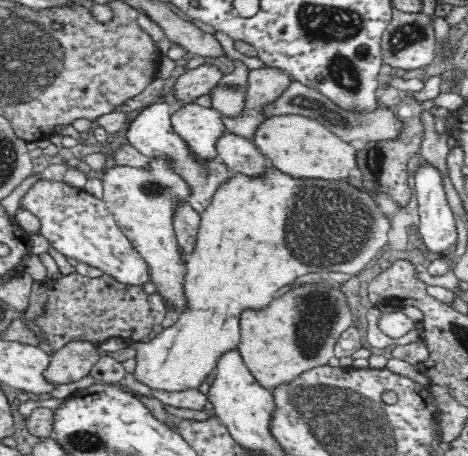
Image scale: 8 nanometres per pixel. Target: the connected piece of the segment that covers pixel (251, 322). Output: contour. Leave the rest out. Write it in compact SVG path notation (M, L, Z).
M324 276L316 284L310 282L288 289L260 310L246 308L240 312L237 347L249 371L264 388L290 382L314 366L328 365L328 360L335 356L334 345L340 334L354 326L348 297L340 286Z

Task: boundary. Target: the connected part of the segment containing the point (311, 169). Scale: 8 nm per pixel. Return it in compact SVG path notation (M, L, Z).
M300 114L268 117L256 128L255 146L280 172L296 178L346 179L357 164L357 154L326 126Z

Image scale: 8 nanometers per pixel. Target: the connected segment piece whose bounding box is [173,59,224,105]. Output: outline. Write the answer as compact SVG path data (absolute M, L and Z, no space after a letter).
M207 59L198 68L186 70L186 73L176 80L173 89L176 98L182 100L179 104L187 105L191 103L188 99L206 95L208 90L214 89L223 80L224 74L210 59Z

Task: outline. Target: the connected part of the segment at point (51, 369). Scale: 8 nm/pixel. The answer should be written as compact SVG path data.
M85 338L70 340L51 355L44 378L54 384L70 384L90 374L91 368L100 360L99 344Z

